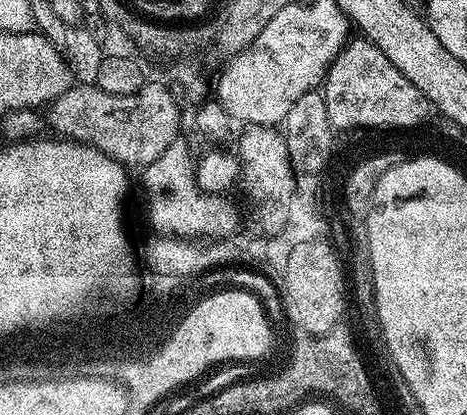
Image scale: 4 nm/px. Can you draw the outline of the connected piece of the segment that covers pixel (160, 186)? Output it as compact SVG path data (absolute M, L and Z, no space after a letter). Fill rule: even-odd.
M179 137L168 145L168 150L164 151L163 155L160 155L159 159L152 164L146 165L142 170L142 189L144 193L144 199L146 201L146 213L151 225L155 228L154 231L157 234L163 236L175 236L175 237L189 237L191 239L216 239L219 237L233 236L239 230L238 225L238 209L230 201L230 197L225 194L205 193L198 186L197 168L194 160L194 155L190 153L190 147L184 137Z

